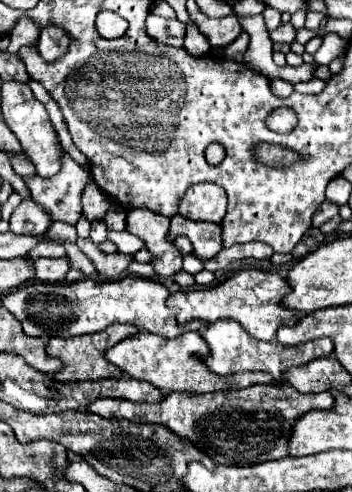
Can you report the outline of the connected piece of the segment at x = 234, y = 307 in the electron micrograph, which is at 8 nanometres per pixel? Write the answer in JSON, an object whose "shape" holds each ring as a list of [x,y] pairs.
{"shape":[[[244,269],[234,273],[220,285],[202,291],[176,291],[168,297],[166,305],[174,311],[180,325],[192,319],[214,323],[218,319],[232,319],[240,323],[246,333],[258,341],[274,341],[280,325],[296,325],[300,319],[298,311],[286,309],[282,299],[290,292],[290,286],[274,271]]]}

